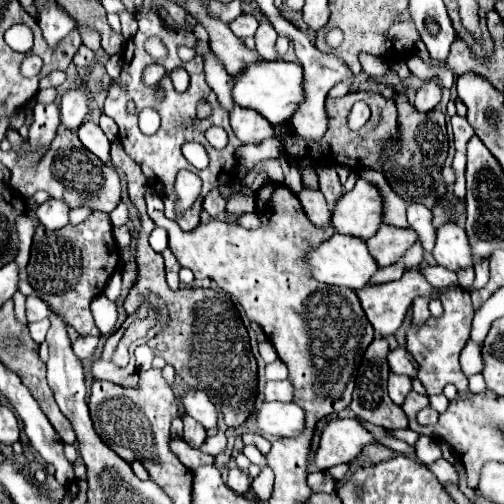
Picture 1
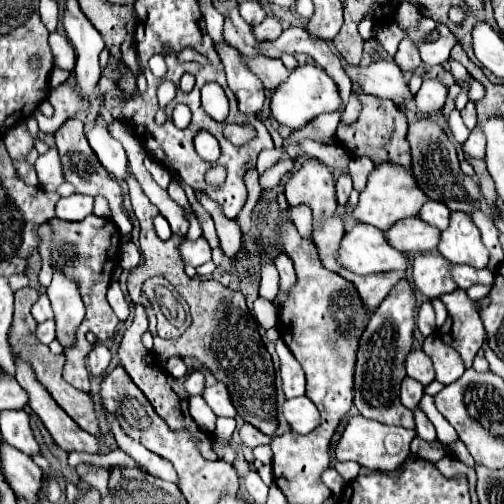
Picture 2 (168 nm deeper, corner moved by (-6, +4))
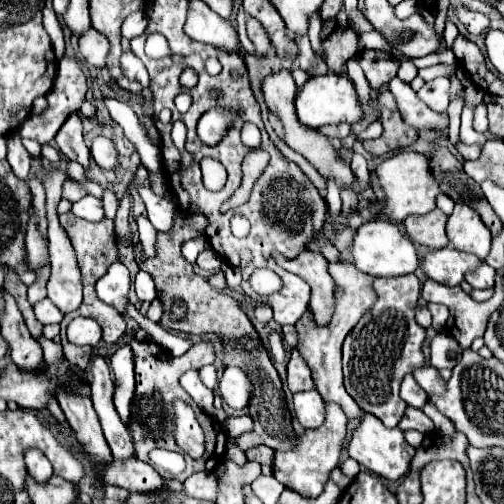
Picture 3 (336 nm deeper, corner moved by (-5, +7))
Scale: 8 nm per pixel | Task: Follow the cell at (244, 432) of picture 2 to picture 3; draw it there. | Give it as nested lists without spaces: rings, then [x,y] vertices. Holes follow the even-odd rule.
[[[241,415],[241,417],[231,417],[225,421],[225,431],[229,437],[239,437],[247,431],[253,429],[253,421],[249,415]]]

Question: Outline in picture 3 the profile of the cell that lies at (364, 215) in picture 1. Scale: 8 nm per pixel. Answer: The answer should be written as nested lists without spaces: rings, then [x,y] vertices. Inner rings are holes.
[[[399,151],[397,155],[385,159],[375,171],[377,171],[381,187],[387,195],[387,203],[383,207],[383,213],[387,217],[401,223],[409,215],[425,215],[435,209],[435,197],[441,193],[441,189],[439,189],[435,177],[431,175],[427,155],[413,153],[413,151]]]

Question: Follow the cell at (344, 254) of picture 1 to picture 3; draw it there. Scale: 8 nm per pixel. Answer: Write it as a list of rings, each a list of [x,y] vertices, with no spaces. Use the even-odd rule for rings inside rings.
[[[373,219],[359,227],[353,247],[351,247],[351,255],[355,259],[355,267],[373,277],[409,275],[409,273],[415,273],[415,269],[421,263],[413,241],[401,233],[397,223],[391,223],[385,219]]]

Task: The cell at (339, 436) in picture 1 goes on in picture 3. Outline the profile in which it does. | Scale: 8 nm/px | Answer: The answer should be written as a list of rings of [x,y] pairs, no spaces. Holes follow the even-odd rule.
[[[365,415],[363,417],[363,421],[359,423],[359,427],[353,431],[353,437],[349,441],[347,451],[349,451],[349,455],[359,465],[363,465],[371,473],[375,473],[375,475],[379,475],[379,477],[383,477],[387,481],[401,479],[409,471],[409,463],[411,463],[411,459],[415,455],[415,449],[405,441],[401,429],[397,429],[397,427],[395,429],[389,429],[389,427],[385,427],[373,415]]]

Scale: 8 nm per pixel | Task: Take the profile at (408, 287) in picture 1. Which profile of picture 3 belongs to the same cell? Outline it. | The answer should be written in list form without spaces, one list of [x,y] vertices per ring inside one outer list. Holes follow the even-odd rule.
[[[445,247],[439,251],[429,251],[421,261],[421,269],[427,277],[453,287],[453,285],[459,285],[465,279],[465,275],[477,269],[481,263],[483,259],[471,253]]]

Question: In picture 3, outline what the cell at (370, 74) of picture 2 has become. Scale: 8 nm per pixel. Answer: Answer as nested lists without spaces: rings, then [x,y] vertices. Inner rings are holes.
[[[395,77],[389,83],[389,89],[397,99],[397,105],[405,123],[409,123],[415,129],[433,129],[433,131],[447,129],[447,123],[449,123],[447,115],[435,113],[423,101],[419,101],[417,93],[411,89],[409,83],[403,83],[399,77]]]

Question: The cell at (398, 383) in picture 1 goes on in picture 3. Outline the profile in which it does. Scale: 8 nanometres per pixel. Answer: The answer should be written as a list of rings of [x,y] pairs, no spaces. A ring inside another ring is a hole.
[[[405,375],[403,383],[401,383],[401,399],[405,399],[407,405],[419,407],[419,409],[429,401],[427,393],[417,385],[417,381],[415,381],[413,375]]]

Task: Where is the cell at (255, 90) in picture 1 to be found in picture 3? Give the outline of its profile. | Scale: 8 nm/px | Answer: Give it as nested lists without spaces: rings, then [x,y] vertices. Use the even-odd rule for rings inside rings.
[[[329,71],[327,75],[315,75],[311,77],[297,93],[297,101],[295,101],[295,109],[297,115],[301,119],[301,123],[305,123],[307,127],[319,129],[323,125],[339,125],[339,123],[357,123],[363,119],[363,109],[357,101],[357,93],[355,93],[355,85],[349,77],[345,75],[337,75],[333,71]]]

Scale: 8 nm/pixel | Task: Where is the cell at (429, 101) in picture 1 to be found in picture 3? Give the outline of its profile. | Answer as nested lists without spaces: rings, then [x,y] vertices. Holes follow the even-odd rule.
[[[437,77],[433,81],[427,81],[419,93],[423,103],[427,103],[433,111],[447,111],[447,105],[449,105],[449,99],[451,99],[451,89],[449,89],[449,79],[447,77]]]

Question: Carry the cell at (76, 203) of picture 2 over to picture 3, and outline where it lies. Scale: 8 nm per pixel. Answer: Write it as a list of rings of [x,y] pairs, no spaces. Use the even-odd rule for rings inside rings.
[[[87,195],[87,197],[83,197],[81,201],[73,203],[73,209],[71,209],[71,211],[73,211],[77,217],[87,219],[87,221],[93,221],[93,223],[105,219],[103,203],[101,203],[97,197],[93,197],[93,195]]]

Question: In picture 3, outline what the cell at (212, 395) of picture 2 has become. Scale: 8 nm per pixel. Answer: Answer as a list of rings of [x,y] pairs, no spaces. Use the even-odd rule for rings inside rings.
[[[227,367],[223,377],[219,379],[217,393],[221,399],[233,409],[245,409],[253,395],[253,381],[251,377],[239,367]]]

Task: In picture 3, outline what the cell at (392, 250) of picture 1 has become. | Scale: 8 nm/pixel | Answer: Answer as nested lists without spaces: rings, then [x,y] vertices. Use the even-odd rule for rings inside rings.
[[[433,209],[427,215],[411,215],[403,221],[403,227],[407,235],[421,245],[427,245],[431,251],[433,249],[443,249],[449,245],[449,239],[445,235],[445,223],[447,215],[441,209]]]

